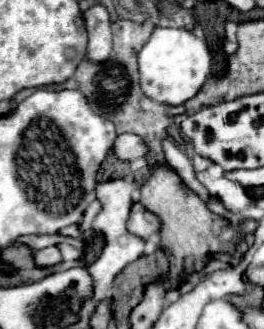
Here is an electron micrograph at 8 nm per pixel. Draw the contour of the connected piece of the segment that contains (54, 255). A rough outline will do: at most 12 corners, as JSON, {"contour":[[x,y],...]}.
{"contour":[[58,246],[34,252],[36,264],[54,266],[62,260]]}

